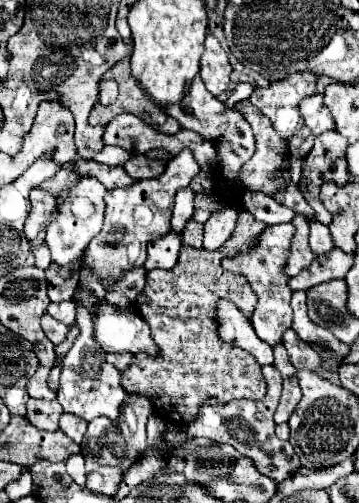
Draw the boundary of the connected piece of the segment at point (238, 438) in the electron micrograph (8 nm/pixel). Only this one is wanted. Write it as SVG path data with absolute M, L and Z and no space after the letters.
M263 365L263 377L267 381L267 395L263 399L259 399L259 401L241 399L241 401L229 401L229 403L215 403L215 401L205 403L199 409L197 419L193 423L189 423L185 427L185 431L189 435L193 435L193 437L207 437L207 439L211 439L215 443L235 447L241 455L253 459L259 473L267 475L275 483L281 483L289 475L293 475L301 467L301 463L299 463L299 455L293 451L291 443L281 441L275 435L273 413L275 413L275 407L277 407L279 397L281 397L283 377L275 369L275 365Z

